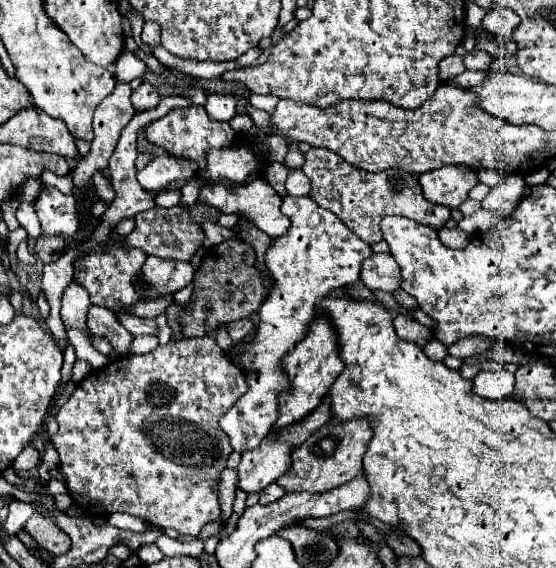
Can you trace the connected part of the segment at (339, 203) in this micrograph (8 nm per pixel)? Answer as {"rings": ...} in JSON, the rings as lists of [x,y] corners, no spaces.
{"rings":[[[310,148],[310,152],[304,154],[306,162],[302,166],[304,174],[312,180],[312,192],[314,200],[322,206],[332,210],[356,236],[360,236],[368,244],[376,244],[382,238],[380,222],[384,216],[396,214],[406,216],[410,220],[428,224],[432,228],[442,228],[446,220],[450,218],[450,208],[432,204],[424,198],[418,178],[410,176],[404,170],[388,168],[384,172],[372,174],[360,168],[354,168],[346,160],[342,160],[338,154],[326,150],[326,148]]]}

